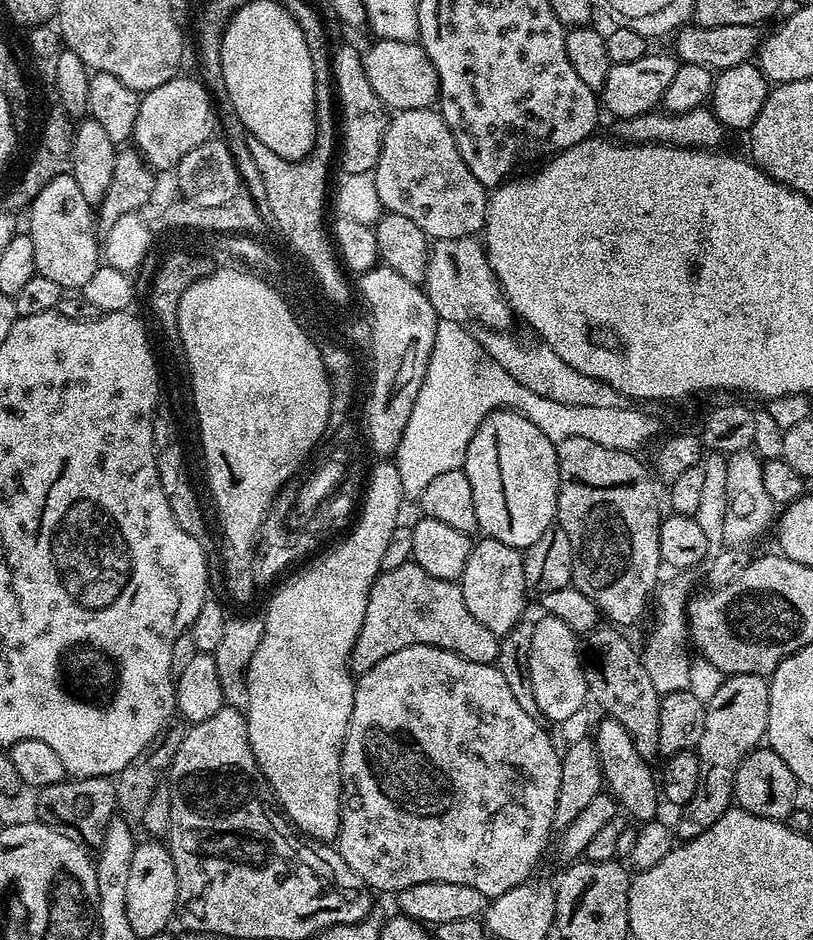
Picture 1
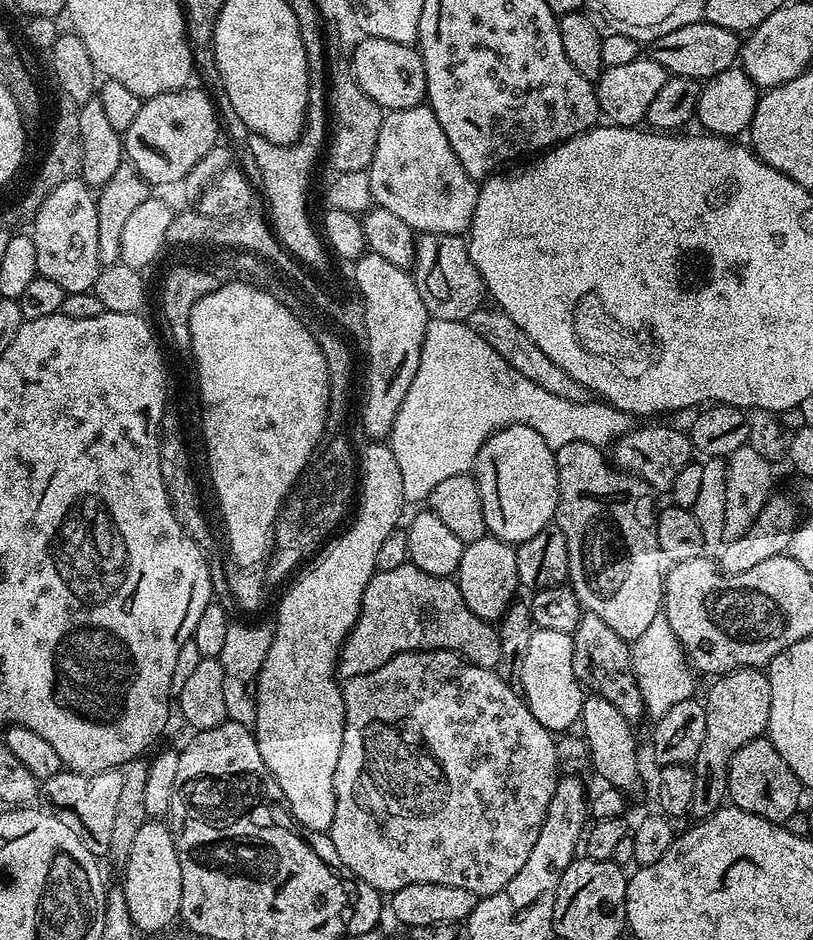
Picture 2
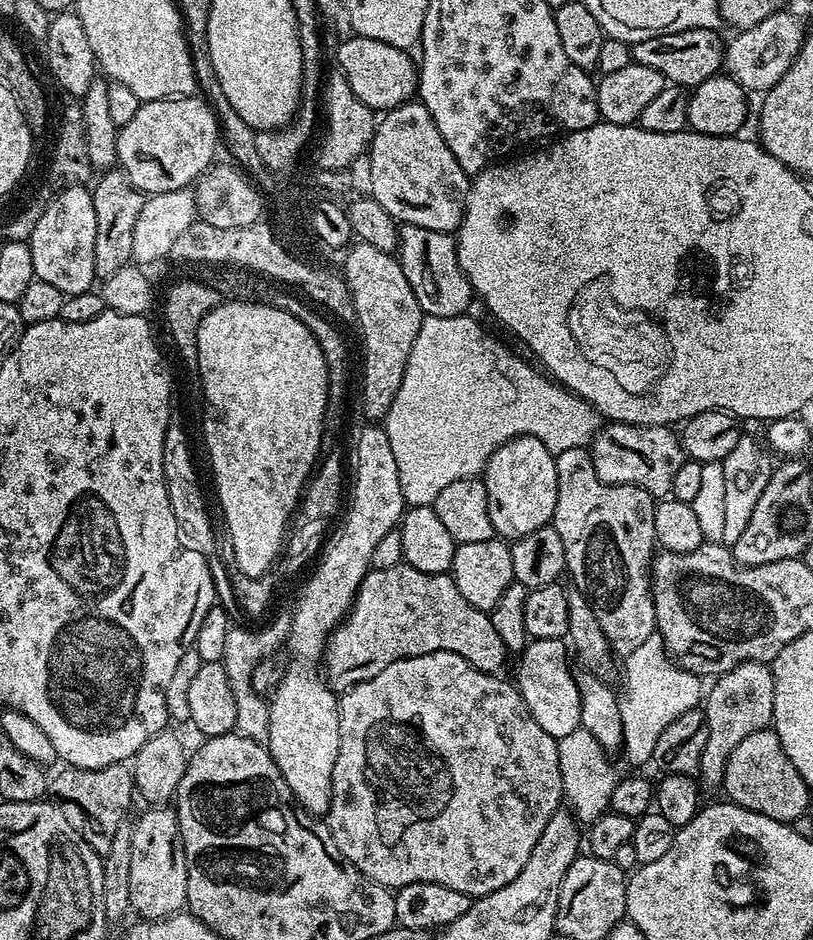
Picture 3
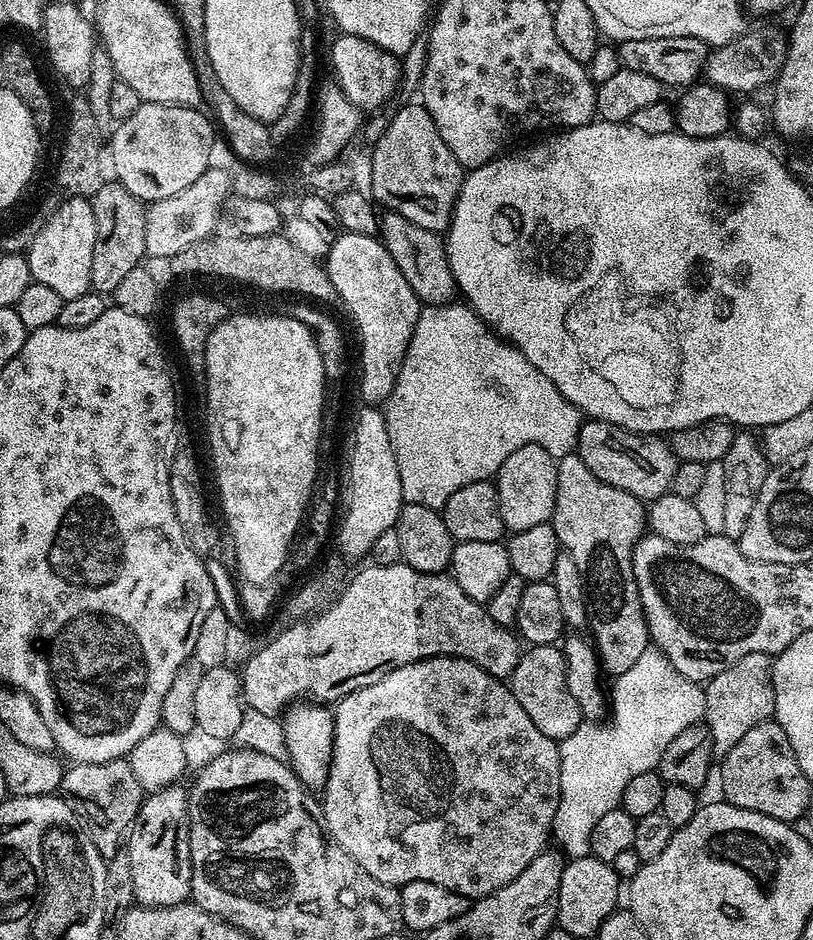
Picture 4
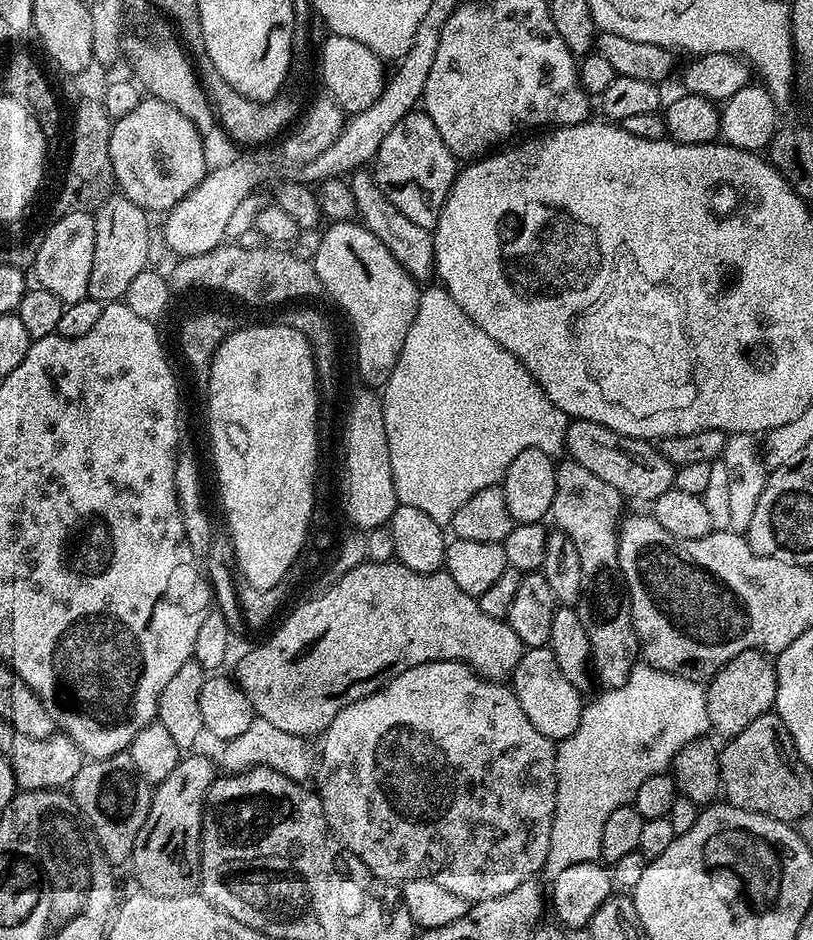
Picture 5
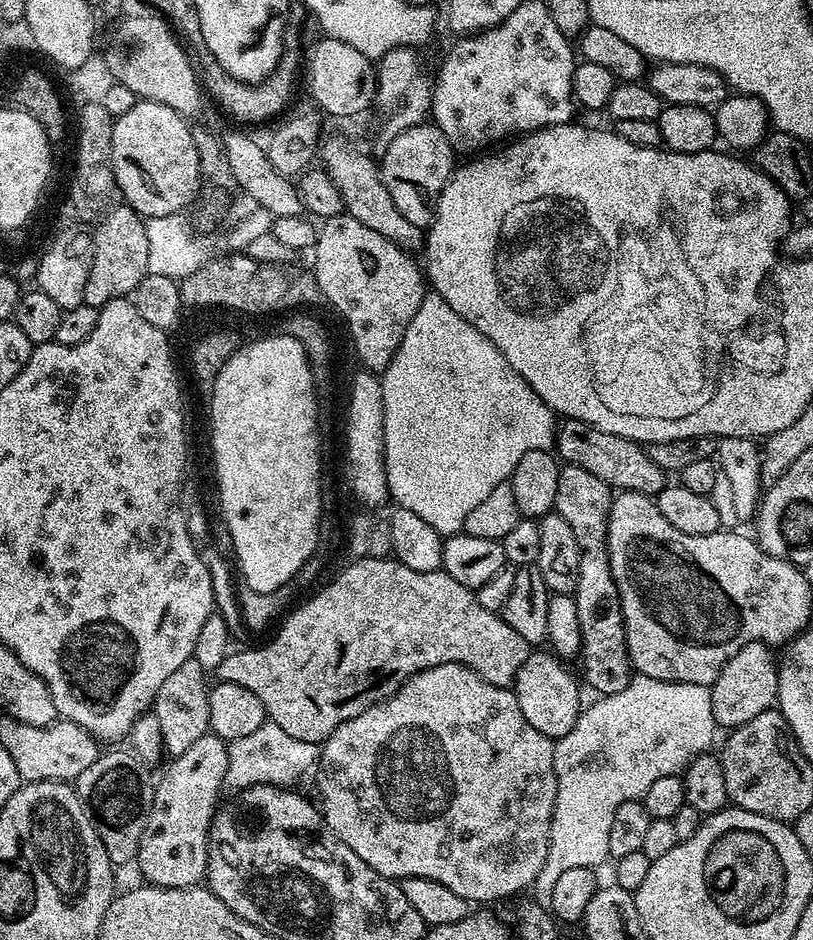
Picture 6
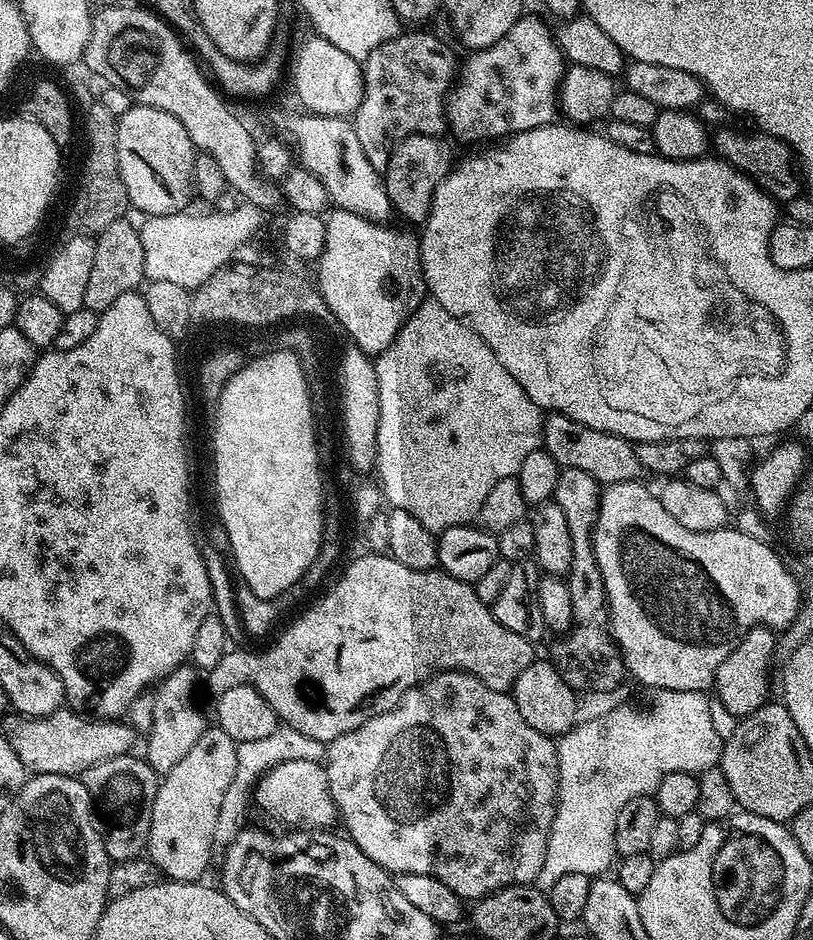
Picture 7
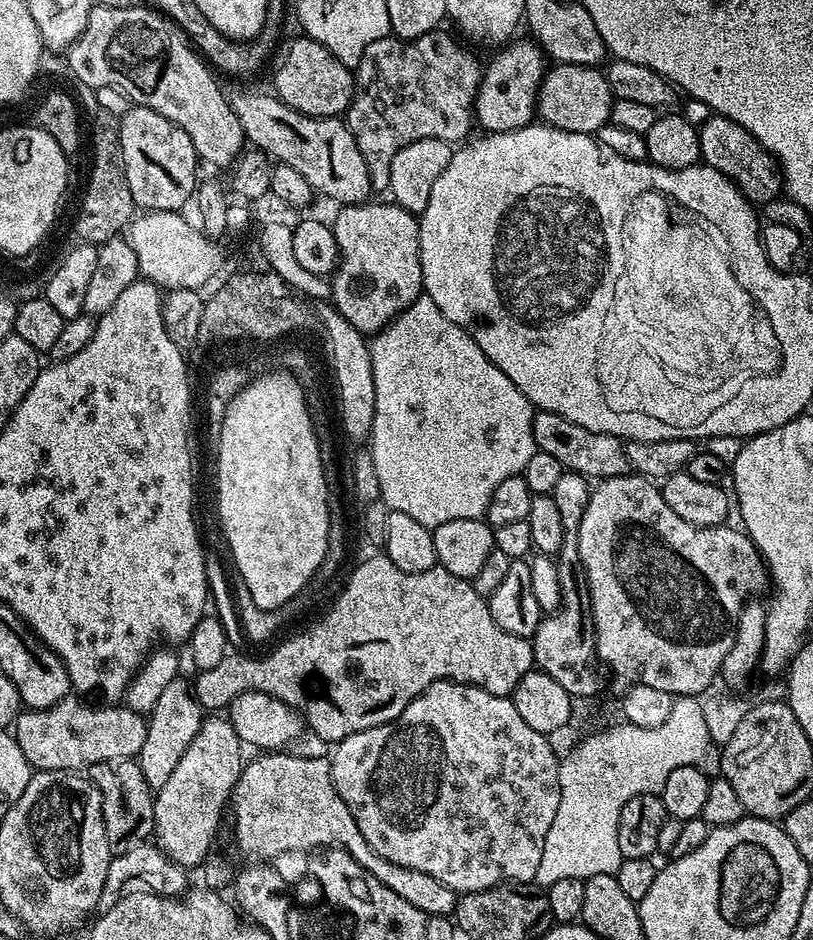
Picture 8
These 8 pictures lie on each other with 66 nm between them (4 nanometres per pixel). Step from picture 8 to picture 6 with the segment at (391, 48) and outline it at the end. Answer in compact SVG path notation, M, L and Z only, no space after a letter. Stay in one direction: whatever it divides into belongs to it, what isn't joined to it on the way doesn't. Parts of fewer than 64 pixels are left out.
M415 47L395 48L387 52L375 65L376 69L376 98L375 107L380 107L384 121L376 128L377 149L383 150L406 130L415 124L425 123L426 117L432 111L433 77L430 68L420 61Z

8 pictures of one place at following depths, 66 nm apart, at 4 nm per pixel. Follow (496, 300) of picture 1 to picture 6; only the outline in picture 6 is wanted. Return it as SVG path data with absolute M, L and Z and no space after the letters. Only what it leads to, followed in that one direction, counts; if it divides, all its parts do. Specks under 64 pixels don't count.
M332 136L323 141L318 153L322 167L329 178L338 186L342 194L344 212L358 218L362 226L370 226L370 230L382 234L382 238L390 238L399 248L409 254L416 254L423 249L426 243L425 233L414 222L408 221L394 206L394 198L390 198L390 190L380 181L380 165L375 159L371 160L360 148L355 148L344 136Z

